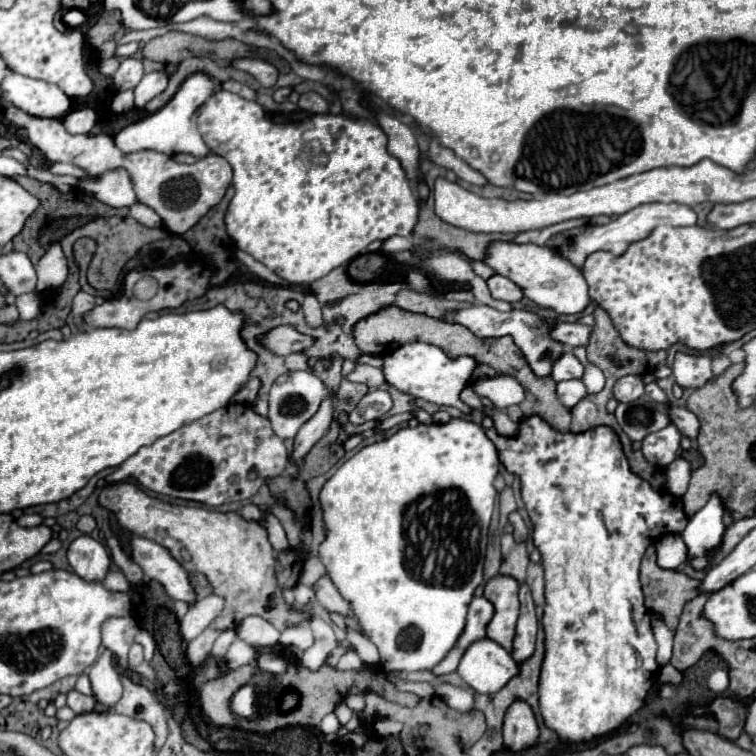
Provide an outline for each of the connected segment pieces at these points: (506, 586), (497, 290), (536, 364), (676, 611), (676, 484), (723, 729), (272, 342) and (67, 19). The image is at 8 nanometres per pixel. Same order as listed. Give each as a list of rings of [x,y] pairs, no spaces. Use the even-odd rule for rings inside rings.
[[[495,575],[487,581],[483,595],[495,605],[495,617],[487,625],[487,639],[511,653],[515,621],[519,617],[519,583],[509,575]]]
[[[491,275],[487,279],[487,287],[489,287],[493,299],[503,299],[503,301],[509,301],[509,303],[517,303],[523,297],[521,289],[503,275]]]
[[[473,305],[473,307],[467,307],[467,309],[461,309],[461,311],[455,311],[455,313],[449,313],[445,317],[445,321],[451,321],[451,323],[459,323],[463,327],[467,327],[469,331],[473,331],[477,337],[503,337],[503,335],[511,335],[515,339],[515,345],[521,349],[521,353],[525,355],[525,359],[529,361],[533,373],[537,377],[547,377],[551,373],[551,365],[557,357],[561,357],[563,353],[563,345],[549,339],[549,329],[551,329],[551,323],[545,321],[543,317],[539,317],[537,313],[531,313],[531,311],[523,311],[523,309],[513,309],[509,313],[501,313],[493,307],[487,307],[487,305]]]
[[[653,547],[645,551],[645,557],[641,561],[641,585],[645,605],[651,613],[661,613],[663,617],[671,613],[671,631],[675,631],[679,623],[683,605],[699,595],[695,593],[699,579],[693,579],[679,569],[661,569],[657,565]]]
[[[677,457],[667,469],[665,469],[665,475],[667,475],[667,491],[673,493],[675,497],[681,497],[685,491],[687,491],[687,485],[689,485],[689,477],[691,477],[691,465]]]
[[[717,697],[709,705],[709,711],[719,721],[721,737],[737,739],[743,733],[743,723],[745,723],[745,705],[743,703],[735,703],[733,699],[727,699],[727,697]]]
[[[279,325],[279,327],[273,327],[271,331],[259,335],[257,343],[267,347],[273,353],[289,355],[289,353],[295,353],[295,351],[307,349],[313,343],[313,339],[307,337],[307,335],[301,335],[299,331],[295,331],[289,325]]]
[[[69,9],[69,11],[65,11],[65,15],[63,15],[63,23],[65,23],[67,27],[71,27],[71,29],[77,29],[77,27],[81,27],[81,25],[87,25],[89,19],[91,19],[91,15],[89,15],[89,13],[83,13],[81,9]]]

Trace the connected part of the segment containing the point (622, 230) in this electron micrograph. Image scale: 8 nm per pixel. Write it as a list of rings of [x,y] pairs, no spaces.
[[[649,203],[649,205],[639,205],[623,215],[619,215],[615,221],[607,223],[607,225],[585,225],[583,227],[577,227],[577,229],[571,229],[563,235],[553,235],[547,245],[557,249],[563,257],[567,257],[575,267],[581,267],[585,257],[593,251],[611,251],[615,255],[621,255],[629,243],[633,241],[639,241],[643,237],[647,237],[657,225],[673,225],[673,227],[681,227],[681,225],[695,225],[697,221],[697,215],[691,207],[687,205],[677,205],[677,203]]]

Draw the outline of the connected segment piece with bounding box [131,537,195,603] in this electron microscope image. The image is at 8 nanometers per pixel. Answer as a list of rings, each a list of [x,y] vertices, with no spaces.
[[[137,537],[131,542],[131,559],[149,579],[159,581],[171,599],[195,601],[187,571],[171,557],[171,553],[167,553],[167,549],[163,549],[163,545]]]

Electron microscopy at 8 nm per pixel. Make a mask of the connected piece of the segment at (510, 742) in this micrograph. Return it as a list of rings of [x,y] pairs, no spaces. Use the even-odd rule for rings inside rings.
[[[515,701],[505,713],[503,739],[505,747],[511,751],[523,751],[539,741],[537,721],[533,717],[531,707],[525,701]]]

